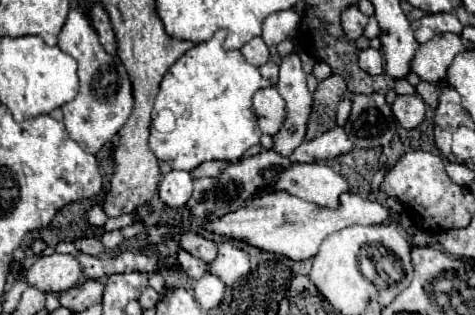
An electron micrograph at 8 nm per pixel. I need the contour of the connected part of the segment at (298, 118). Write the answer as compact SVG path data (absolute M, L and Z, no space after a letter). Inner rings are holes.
M292 53L282 59L276 89L286 101L286 117L280 131L272 137L272 149L282 157L290 157L294 149L304 141L306 121L312 109L312 95L306 87L306 73L302 69L298 53Z

